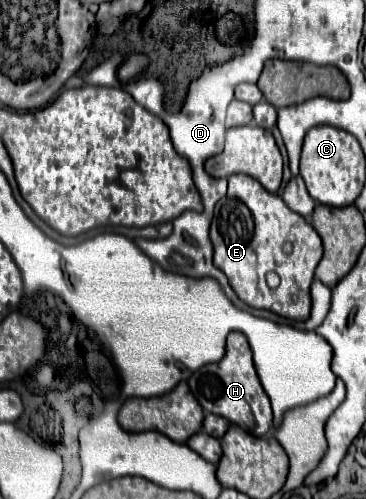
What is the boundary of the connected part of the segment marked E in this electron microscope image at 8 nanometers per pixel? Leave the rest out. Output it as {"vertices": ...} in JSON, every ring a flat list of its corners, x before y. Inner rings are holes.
{"vertices":[[233,174,229,176,229,190,225,198,217,204,215,218,211,224,211,242,215,248,213,262,219,270,223,270,229,278,229,284,233,286,235,294,249,306,253,308,265,308,271,312,277,312,279,316,287,316,293,320,307,320,311,312,311,296,309,296,309,286,313,280,313,272,323,256,323,246,321,238,315,232,315,228,297,212,289,210,287,204,277,196,267,192,255,178,247,174],[291,242,293,250,291,254,283,252,283,246],[267,272,277,272,281,278,281,284,273,290,265,282]]}

